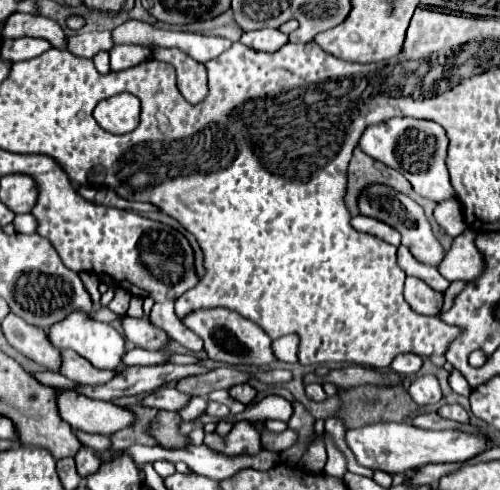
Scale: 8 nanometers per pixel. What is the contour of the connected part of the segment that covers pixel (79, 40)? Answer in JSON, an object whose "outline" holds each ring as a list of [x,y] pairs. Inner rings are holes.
{"outline":[[[91,31],[69,37],[69,51],[77,57],[87,57],[87,59],[93,59],[101,49],[111,51],[113,45],[115,43],[111,31]]]}

